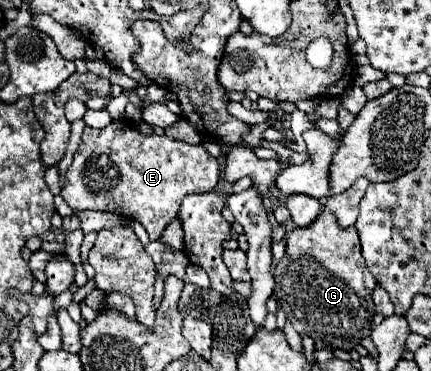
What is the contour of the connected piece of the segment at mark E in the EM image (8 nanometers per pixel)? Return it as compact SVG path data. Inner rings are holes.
M119 119L103 129L91 129L91 127L83 129L83 139L73 157L71 167L67 169L67 181L65 187L61 189L61 197L69 203L73 211L85 211L85 209L111 211L127 219L135 219L147 229L149 239L159 239L161 231L171 223L171 219L179 215L183 197L189 193L215 189L219 177L221 177L221 167L205 151L203 145L189 145L183 141L169 139L167 135L155 135L155 133L143 135L139 133L135 123L127 119Z

